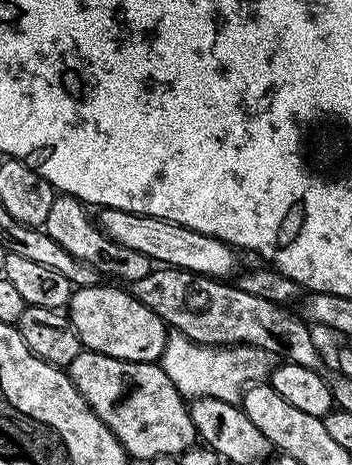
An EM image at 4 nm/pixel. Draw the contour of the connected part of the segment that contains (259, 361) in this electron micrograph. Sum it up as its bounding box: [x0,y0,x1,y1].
[160,332,272,404]

